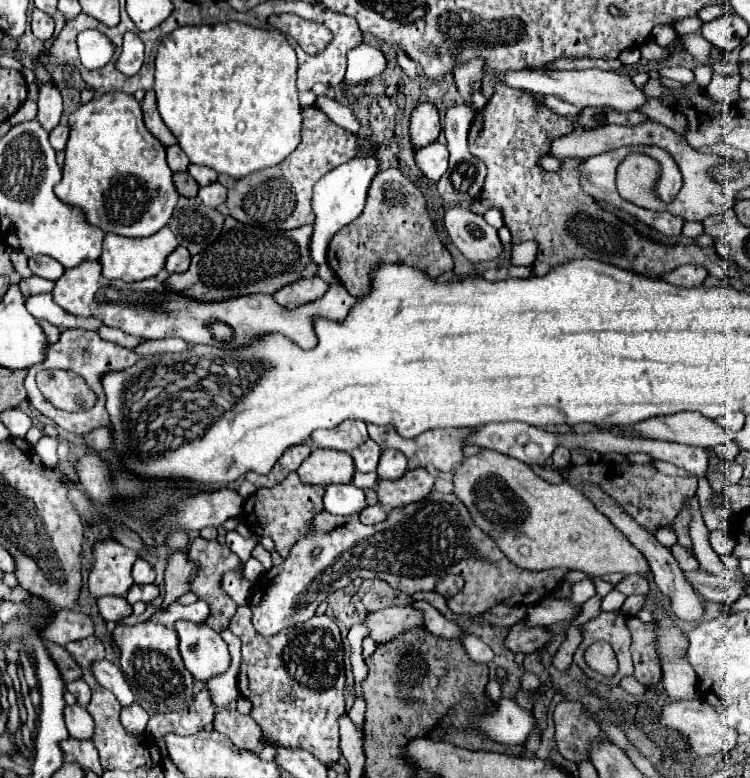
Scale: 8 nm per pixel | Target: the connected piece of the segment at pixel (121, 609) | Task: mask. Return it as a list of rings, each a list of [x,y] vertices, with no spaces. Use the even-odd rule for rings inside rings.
[[[114,595],[100,597],[98,599],[98,609],[100,609],[100,615],[108,623],[116,623],[118,619],[132,615],[132,607],[128,605],[128,601],[124,597],[114,597]]]

